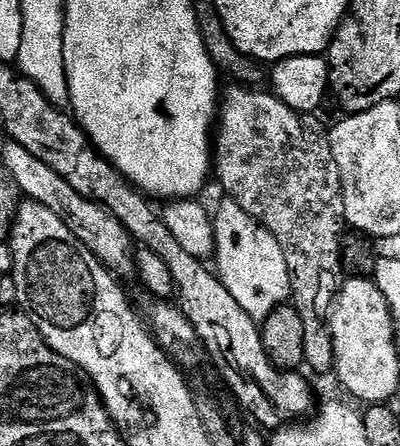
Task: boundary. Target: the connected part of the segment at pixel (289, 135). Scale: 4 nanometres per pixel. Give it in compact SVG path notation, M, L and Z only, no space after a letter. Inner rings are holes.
M229 87L233 89L224 90L223 100L220 102L219 124L215 129L215 177L221 180L221 185L225 188L224 196L230 201L239 203L247 215L256 217L266 229L271 231L271 235L283 247L283 255L287 259L289 268L289 283L292 289L291 297L295 302L299 315L303 315L303 351L305 352L305 365L313 368L317 373L334 372L335 347L333 346L333 334L329 332L326 318L321 318L321 309L317 305L332 306L335 295L340 293L343 278L346 276L345 268L341 265L341 238L347 232L347 222L345 220L345 204L343 203L343 183L339 175L339 163L335 163L335 155L331 155L331 143L327 125L320 121L320 116L311 113L300 113L291 108L287 103L283 103L280 97L272 91L260 93L262 90L257 87Z

